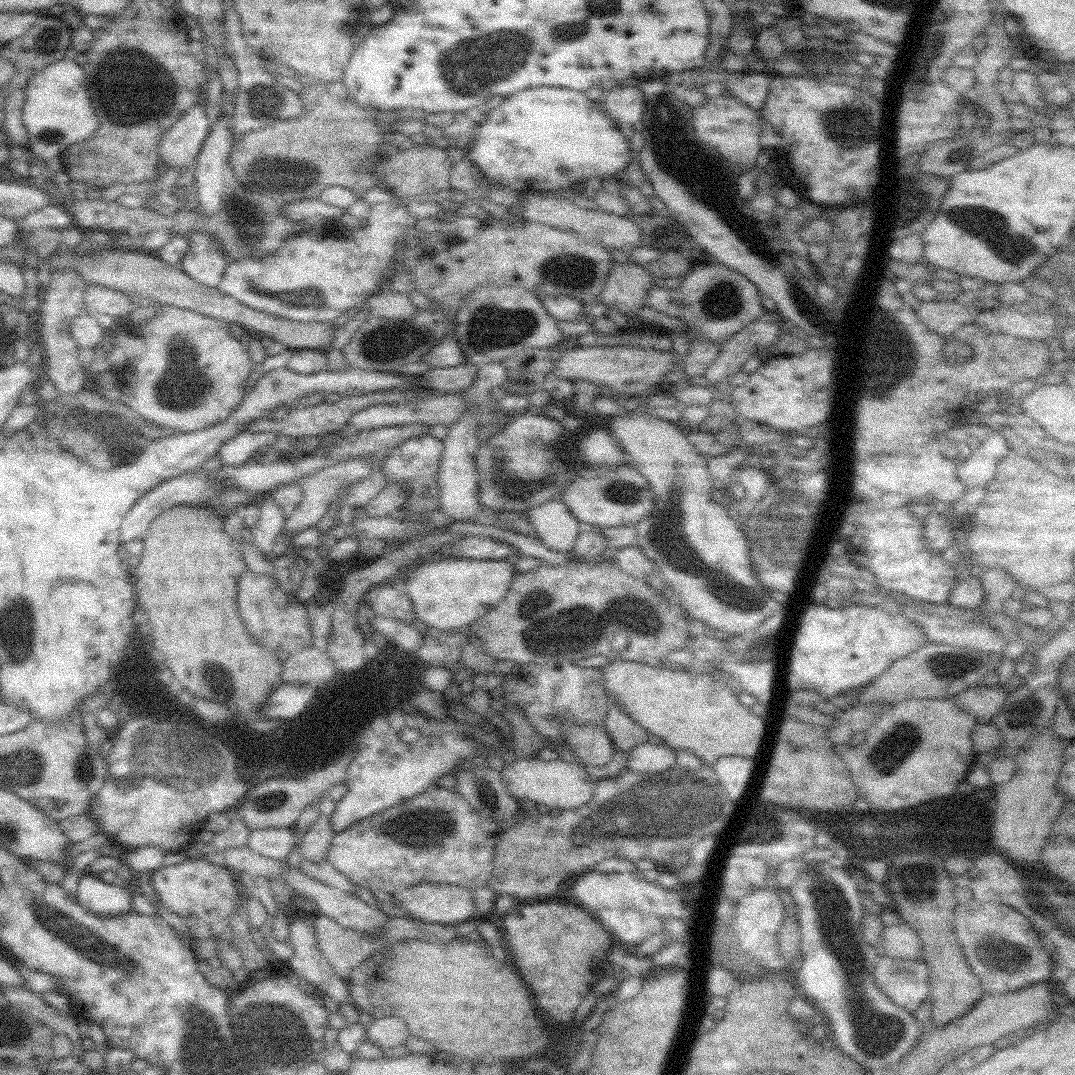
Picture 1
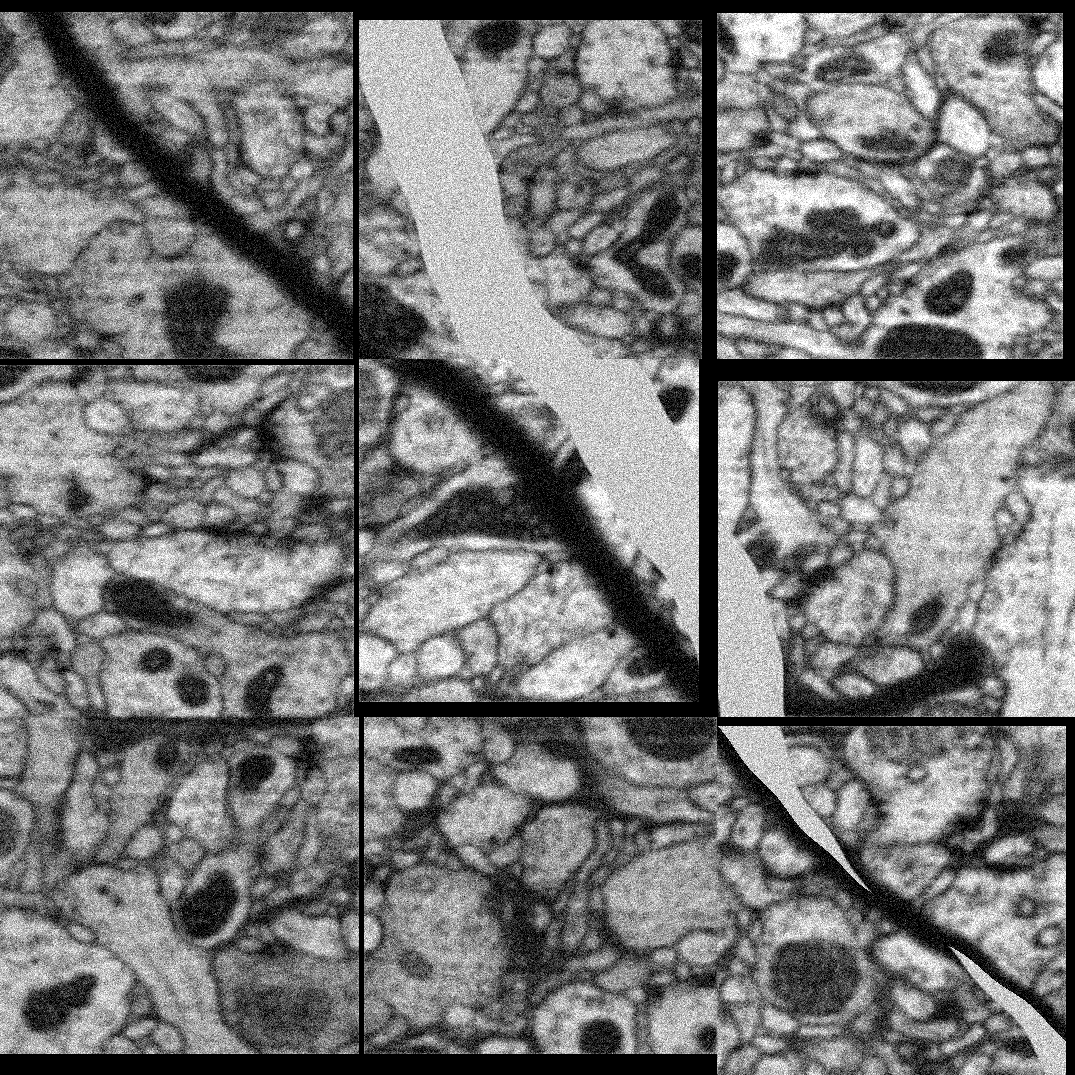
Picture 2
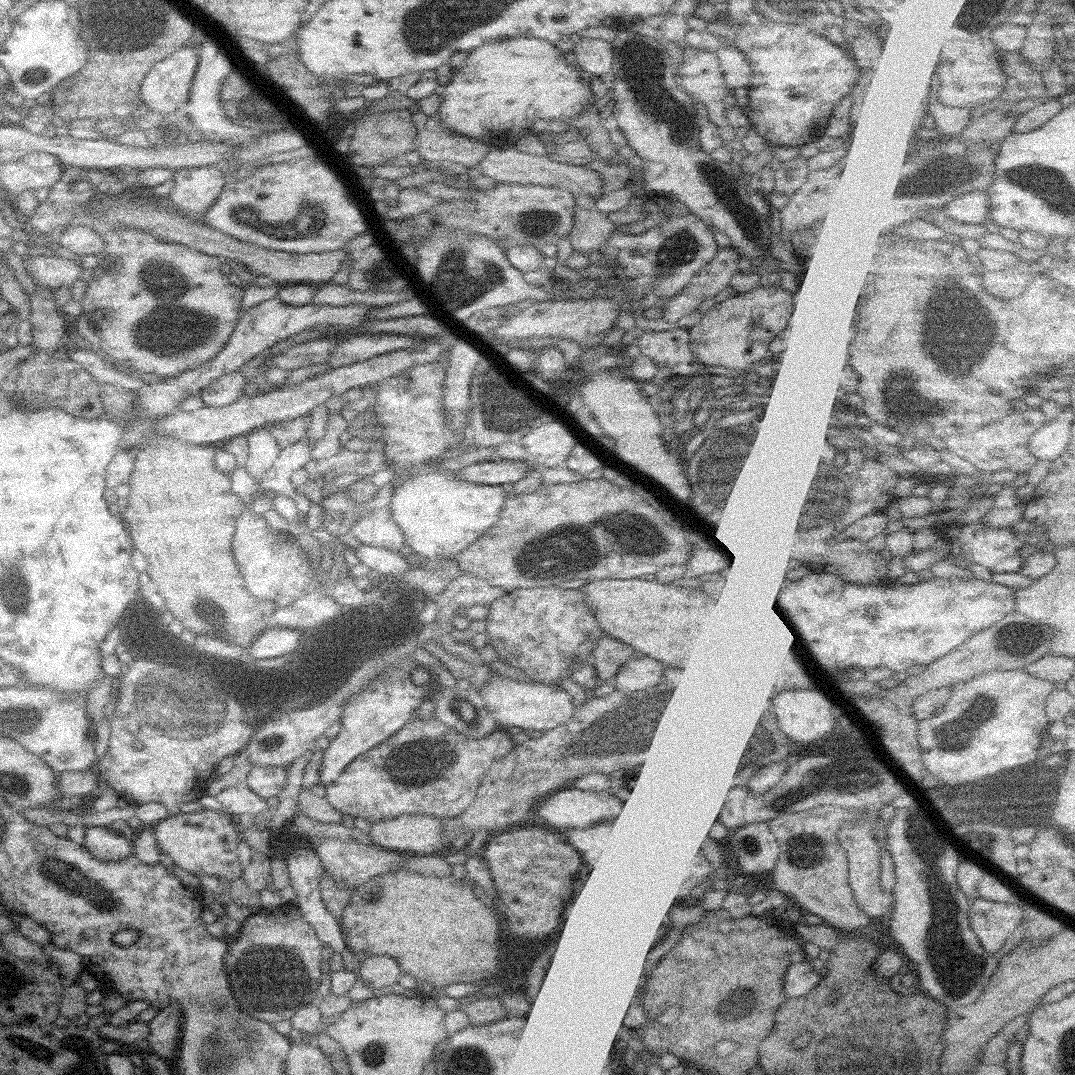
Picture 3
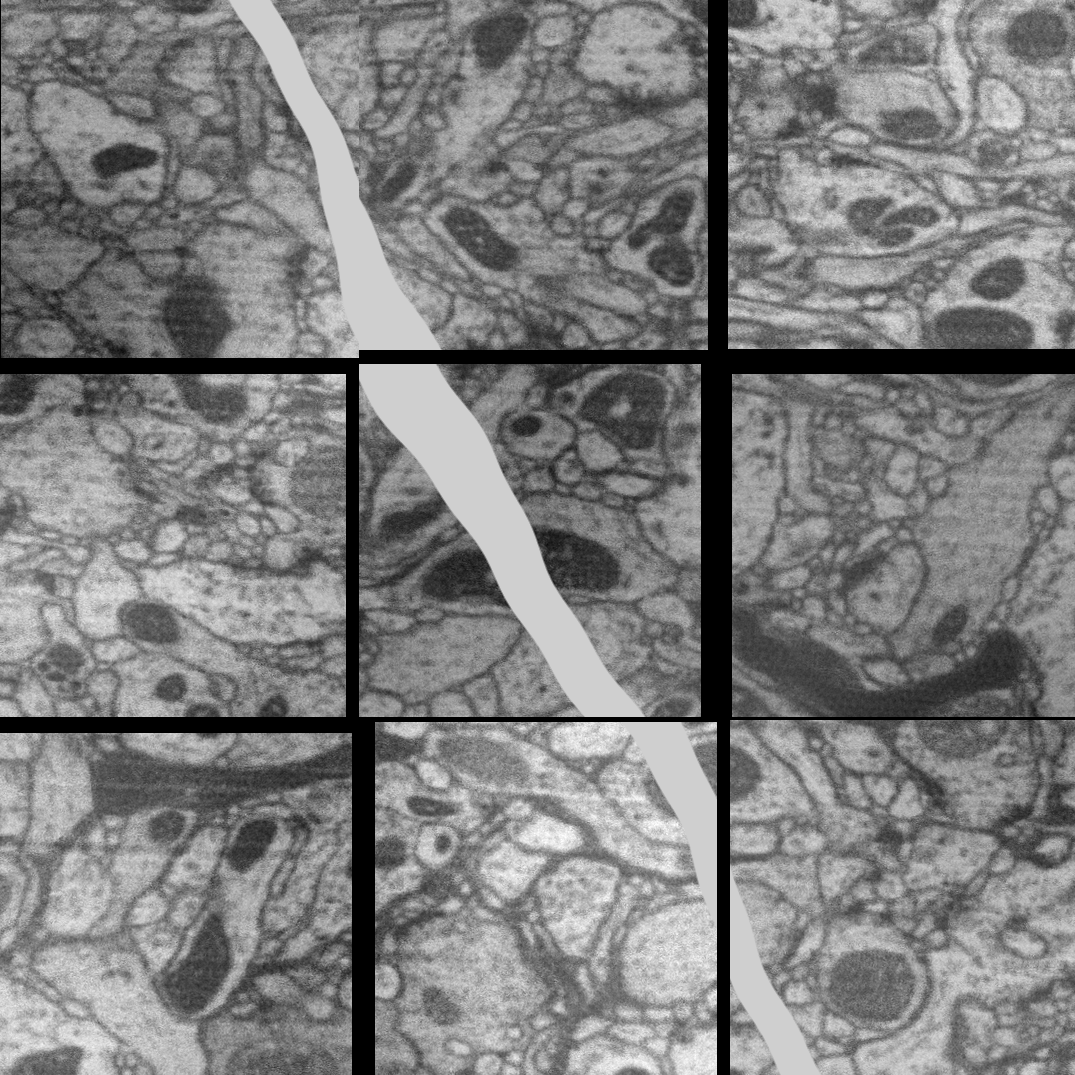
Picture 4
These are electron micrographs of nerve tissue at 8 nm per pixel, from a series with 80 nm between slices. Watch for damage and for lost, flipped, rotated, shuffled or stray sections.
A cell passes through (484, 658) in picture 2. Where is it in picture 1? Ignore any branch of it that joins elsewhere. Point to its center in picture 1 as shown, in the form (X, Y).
(623, 733)

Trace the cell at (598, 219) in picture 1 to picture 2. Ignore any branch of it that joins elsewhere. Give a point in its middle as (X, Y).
(624, 147)

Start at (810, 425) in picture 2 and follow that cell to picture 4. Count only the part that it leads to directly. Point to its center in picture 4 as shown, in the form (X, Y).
(837, 449)

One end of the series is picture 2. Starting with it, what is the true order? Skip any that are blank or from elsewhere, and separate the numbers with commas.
2, 4, 3, 1

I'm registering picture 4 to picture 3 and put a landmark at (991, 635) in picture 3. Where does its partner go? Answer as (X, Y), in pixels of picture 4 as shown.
(172, 617)

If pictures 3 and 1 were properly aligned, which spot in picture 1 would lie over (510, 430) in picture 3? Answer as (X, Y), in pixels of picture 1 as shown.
(514, 504)

